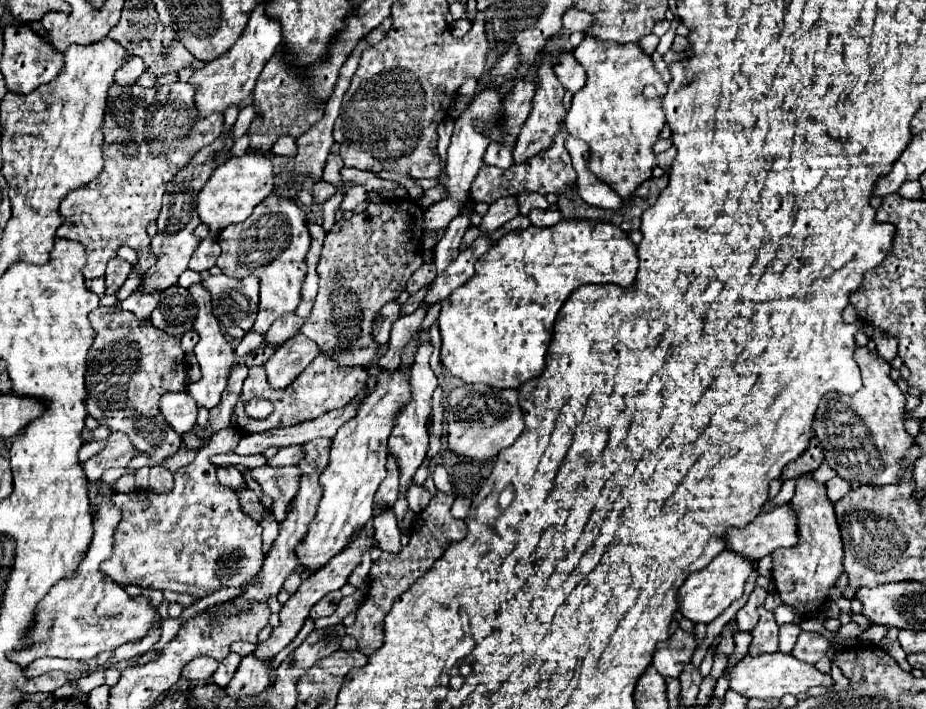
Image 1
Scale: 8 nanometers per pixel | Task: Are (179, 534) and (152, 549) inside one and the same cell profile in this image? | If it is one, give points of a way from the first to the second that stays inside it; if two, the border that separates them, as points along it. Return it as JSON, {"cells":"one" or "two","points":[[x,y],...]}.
{"cells":"one","points":[[165,540]]}

